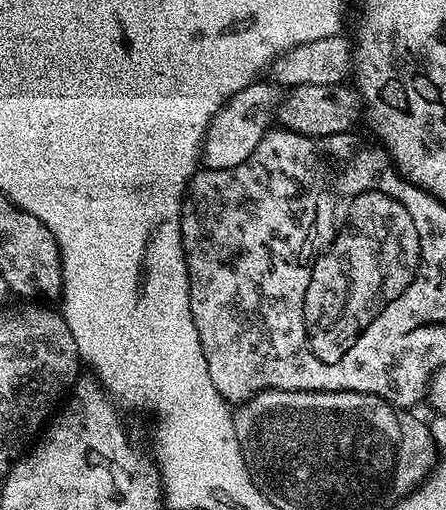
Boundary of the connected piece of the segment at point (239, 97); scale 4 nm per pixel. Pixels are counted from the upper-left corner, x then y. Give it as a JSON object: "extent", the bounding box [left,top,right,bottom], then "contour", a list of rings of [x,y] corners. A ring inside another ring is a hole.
{"extent":[202,80,282,169],"contour":[[[257,80],[242,88],[212,118],[202,147],[202,162],[207,169],[238,168],[238,164],[242,164],[242,160],[249,158],[250,152],[258,148],[262,136],[268,134],[280,109],[282,90],[276,82],[264,81]]]}

